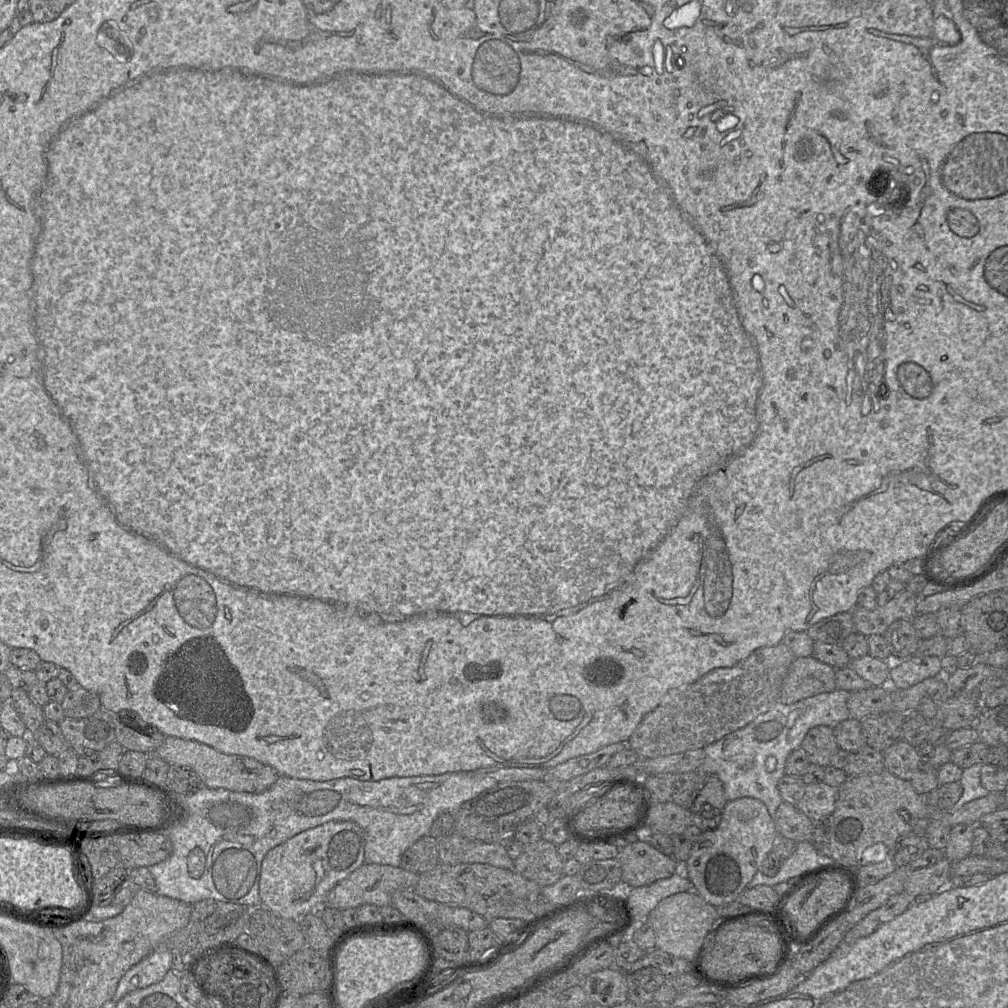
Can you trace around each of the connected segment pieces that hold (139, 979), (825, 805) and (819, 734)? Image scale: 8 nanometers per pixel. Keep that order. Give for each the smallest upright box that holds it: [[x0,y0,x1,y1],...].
[[112,948,171,1005],[797,782,837,823],[801,725,839,767]]

